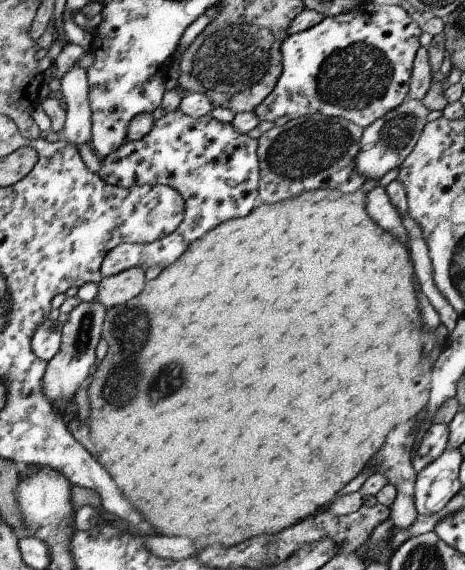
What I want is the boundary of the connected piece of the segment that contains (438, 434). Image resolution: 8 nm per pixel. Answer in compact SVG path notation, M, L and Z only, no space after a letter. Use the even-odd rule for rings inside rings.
M432 424L420 440L416 454L411 458L411 465L419 473L431 462L434 462L447 448L449 425Z

